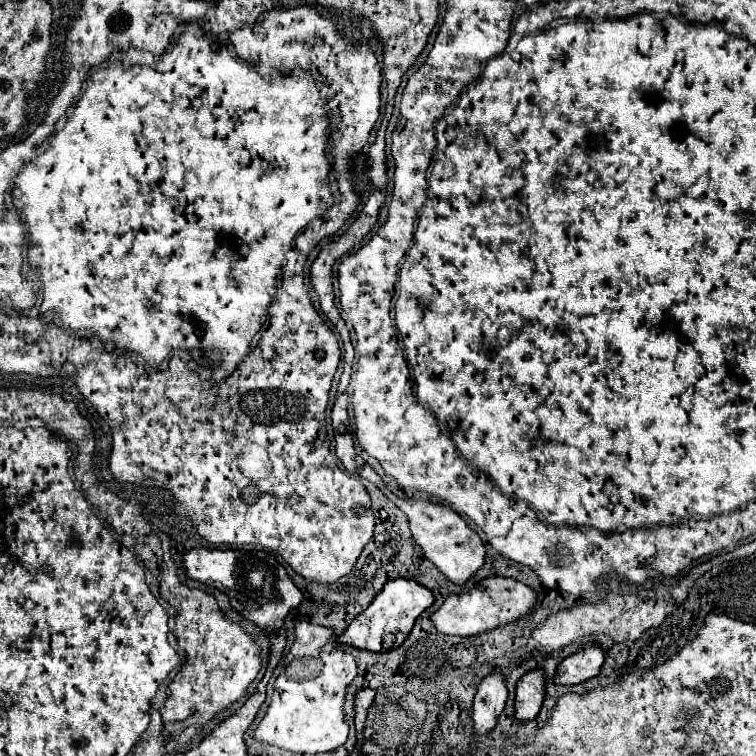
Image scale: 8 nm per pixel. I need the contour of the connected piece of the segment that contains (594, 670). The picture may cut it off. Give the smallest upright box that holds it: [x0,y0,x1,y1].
[555,643,605,685]

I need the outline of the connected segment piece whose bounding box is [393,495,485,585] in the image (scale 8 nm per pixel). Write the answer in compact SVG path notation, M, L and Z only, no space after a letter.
M393 495L393 501L407 515L413 539L423 549L425 557L455 585L463 585L485 563L485 547L481 543L481 537L473 529L469 529L463 517L459 517L453 509L441 503L425 499L401 499L397 495Z

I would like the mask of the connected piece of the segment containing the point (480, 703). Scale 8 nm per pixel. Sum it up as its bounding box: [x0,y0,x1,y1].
[473,671,507,733]

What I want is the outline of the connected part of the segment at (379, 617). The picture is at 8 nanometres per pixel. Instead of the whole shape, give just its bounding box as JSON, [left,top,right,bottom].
[337,579,433,653]

